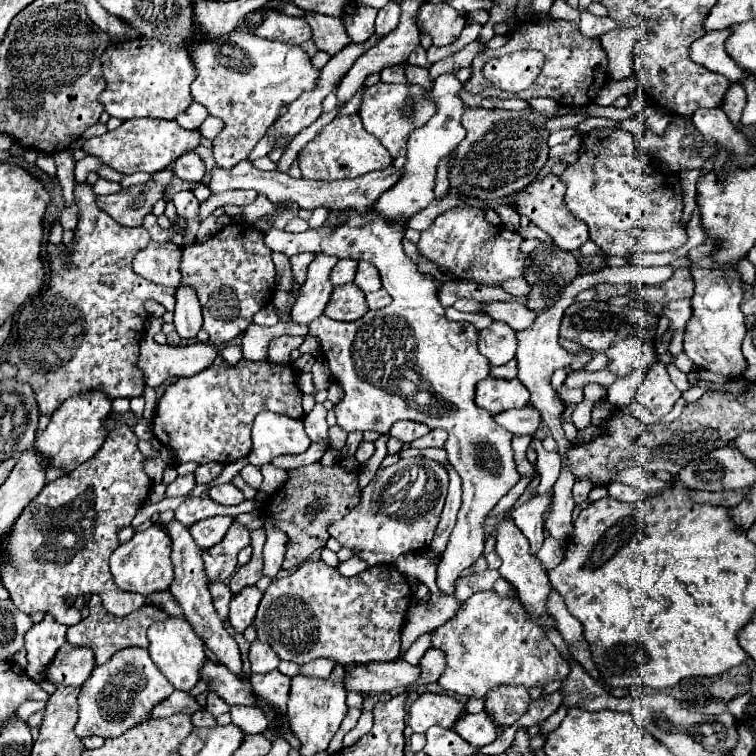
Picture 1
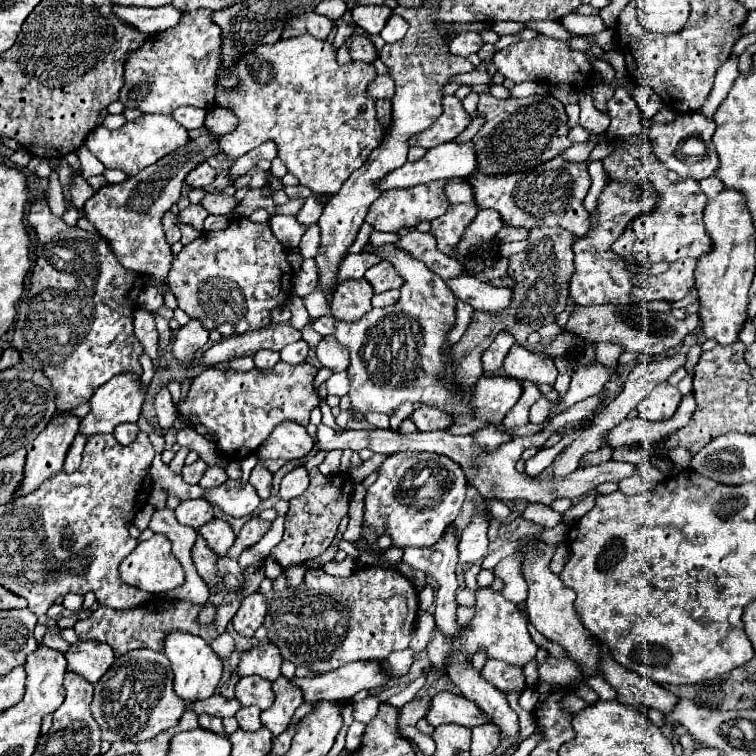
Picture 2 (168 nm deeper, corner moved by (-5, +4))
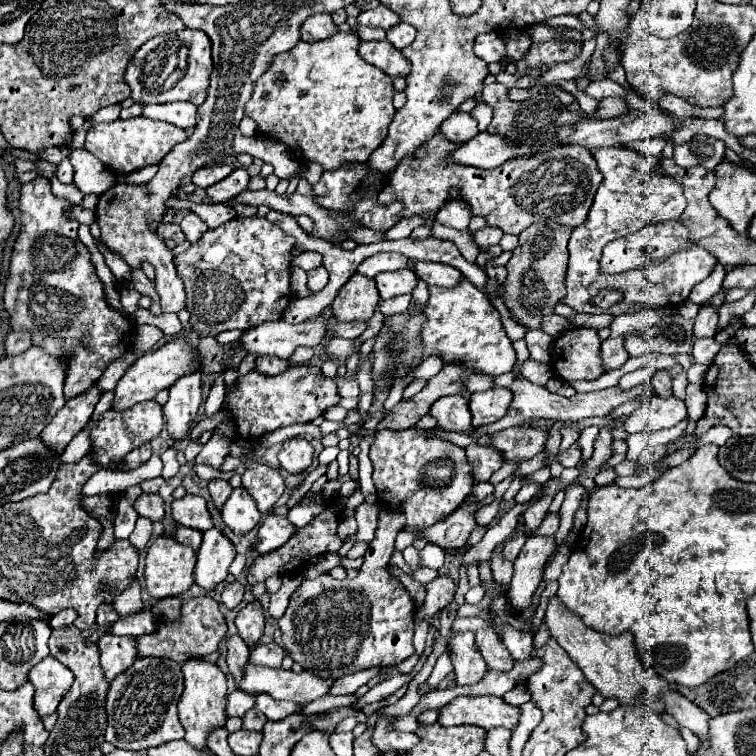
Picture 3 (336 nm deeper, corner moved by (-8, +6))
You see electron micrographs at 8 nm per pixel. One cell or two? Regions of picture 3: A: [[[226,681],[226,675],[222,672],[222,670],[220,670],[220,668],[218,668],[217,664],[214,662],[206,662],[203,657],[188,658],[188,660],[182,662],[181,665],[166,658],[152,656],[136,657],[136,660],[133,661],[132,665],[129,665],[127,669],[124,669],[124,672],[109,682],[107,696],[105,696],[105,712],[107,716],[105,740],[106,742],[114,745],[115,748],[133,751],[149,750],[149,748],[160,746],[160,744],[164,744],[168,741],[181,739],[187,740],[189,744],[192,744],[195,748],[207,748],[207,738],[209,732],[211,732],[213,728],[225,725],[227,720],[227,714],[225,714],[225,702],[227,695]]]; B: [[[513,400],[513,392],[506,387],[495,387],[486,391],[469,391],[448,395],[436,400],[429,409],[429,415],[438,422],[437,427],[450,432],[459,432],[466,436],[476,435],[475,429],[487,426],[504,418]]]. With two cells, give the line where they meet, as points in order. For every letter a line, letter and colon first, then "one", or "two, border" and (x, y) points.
A: two, border (181, 665), (183, 690), (177, 701), (176, 709), (181, 726), (184, 729), (184, 738)
B: two, border (471, 393), (468, 397), (468, 411), (471, 424), (475, 428)

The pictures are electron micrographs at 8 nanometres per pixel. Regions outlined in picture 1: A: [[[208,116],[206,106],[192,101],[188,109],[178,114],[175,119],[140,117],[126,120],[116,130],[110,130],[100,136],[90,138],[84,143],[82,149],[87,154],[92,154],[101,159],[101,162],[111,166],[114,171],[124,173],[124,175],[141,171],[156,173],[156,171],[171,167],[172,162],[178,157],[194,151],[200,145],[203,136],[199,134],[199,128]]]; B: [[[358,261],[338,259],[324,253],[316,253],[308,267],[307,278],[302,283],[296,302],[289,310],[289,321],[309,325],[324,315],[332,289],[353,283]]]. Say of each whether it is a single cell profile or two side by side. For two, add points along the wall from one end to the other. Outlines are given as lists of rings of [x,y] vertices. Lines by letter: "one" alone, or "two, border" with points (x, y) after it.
A: two, border (175, 118), (175, 121), (185, 129), (198, 129)
B: two, border (338, 259), (328, 275), (329, 281), (334, 286)

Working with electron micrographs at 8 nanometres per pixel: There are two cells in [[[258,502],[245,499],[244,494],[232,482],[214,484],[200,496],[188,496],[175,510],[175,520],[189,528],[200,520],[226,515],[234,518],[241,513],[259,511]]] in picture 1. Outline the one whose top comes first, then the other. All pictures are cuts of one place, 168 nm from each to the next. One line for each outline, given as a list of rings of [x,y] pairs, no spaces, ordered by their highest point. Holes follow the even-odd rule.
[[[232,482],[214,484],[206,493],[209,494],[209,498],[212,498],[213,502],[225,506],[241,504],[245,500],[244,494]]]
[[[203,493],[200,496],[188,496],[175,510],[175,520],[181,522],[189,528],[200,520],[216,517],[216,515],[226,515],[234,518],[241,513],[251,513],[259,511],[258,502],[254,499],[245,499],[241,504],[233,506],[220,505],[209,498],[209,494]]]

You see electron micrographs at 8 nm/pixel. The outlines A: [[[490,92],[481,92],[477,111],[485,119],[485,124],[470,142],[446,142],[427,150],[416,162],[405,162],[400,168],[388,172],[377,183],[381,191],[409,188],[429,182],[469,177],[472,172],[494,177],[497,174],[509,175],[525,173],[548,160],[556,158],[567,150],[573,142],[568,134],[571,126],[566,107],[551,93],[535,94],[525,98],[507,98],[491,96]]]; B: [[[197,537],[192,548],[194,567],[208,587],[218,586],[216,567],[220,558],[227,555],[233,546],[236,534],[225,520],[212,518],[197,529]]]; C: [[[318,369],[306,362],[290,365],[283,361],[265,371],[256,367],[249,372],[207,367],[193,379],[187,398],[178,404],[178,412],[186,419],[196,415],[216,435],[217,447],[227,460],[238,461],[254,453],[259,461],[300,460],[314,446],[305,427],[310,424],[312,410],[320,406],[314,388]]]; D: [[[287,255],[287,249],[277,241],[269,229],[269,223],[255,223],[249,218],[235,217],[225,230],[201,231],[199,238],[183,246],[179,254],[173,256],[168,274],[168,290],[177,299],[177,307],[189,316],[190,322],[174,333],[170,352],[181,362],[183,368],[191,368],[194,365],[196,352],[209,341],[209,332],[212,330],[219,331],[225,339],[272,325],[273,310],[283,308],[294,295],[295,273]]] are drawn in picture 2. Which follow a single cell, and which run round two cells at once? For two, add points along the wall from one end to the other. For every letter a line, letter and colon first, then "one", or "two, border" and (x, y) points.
A: two, border (472, 140), (477, 163), (476, 170)
B: two, border (198, 534), (207, 546), (219, 558)
C: two, border (304, 427), (294, 421), (287, 420), (281, 422), (264, 439), (264, 442), (255, 453)
D: two, border (190, 319), (195, 318), (209, 331)

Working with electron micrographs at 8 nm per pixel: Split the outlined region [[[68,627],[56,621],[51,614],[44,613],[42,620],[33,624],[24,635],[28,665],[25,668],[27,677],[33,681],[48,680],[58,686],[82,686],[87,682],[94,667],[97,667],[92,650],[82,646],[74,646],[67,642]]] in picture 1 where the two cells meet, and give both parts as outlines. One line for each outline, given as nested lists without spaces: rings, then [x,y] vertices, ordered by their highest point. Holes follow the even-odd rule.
[[[44,613],[42,620],[33,624],[24,635],[28,665],[27,677],[33,681],[43,680],[43,670],[50,665],[56,651],[66,642],[68,627],[56,621],[51,614]]]
[[[67,641],[56,651],[50,665],[43,670],[43,680],[58,686],[82,686],[97,667],[92,650]]]

